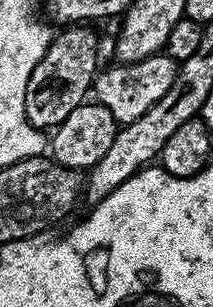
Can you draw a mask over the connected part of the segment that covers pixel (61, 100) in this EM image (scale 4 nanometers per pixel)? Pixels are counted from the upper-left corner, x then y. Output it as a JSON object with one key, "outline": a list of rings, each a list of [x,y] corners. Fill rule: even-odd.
{"outline":[[[69,24],[56,35],[43,60],[35,64],[35,72],[27,80],[25,115],[30,124],[42,132],[57,129],[75,108],[90,97],[99,73],[97,66],[97,34],[89,24]]]}

